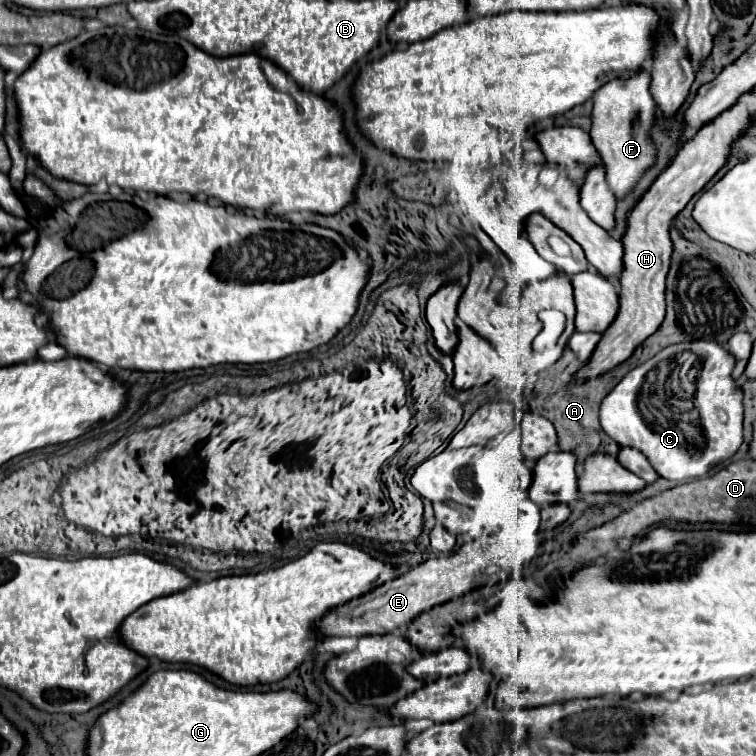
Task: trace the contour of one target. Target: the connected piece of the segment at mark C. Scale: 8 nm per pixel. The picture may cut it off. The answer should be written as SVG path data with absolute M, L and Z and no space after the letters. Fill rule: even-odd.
M748 332L734 334L726 348L736 358L716 340L680 342L660 350L654 358L630 370L604 398L600 404L602 430L620 446L640 450L666 480L680 482L704 476L712 466L728 460L744 442L744 394L736 380L746 370L752 342L754 338ZM696 364L700 366L696 368Z

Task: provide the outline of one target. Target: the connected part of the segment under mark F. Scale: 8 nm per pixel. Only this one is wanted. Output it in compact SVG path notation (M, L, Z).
M640 70L630 80L610 80L594 94L590 136L604 158L608 186L616 200L624 200L644 178L644 174L656 164L658 148L650 136L656 104L648 92L648 84L650 74Z

